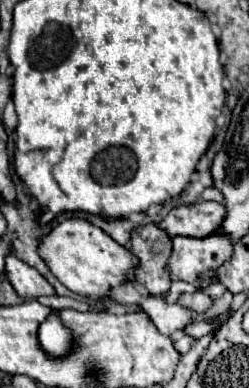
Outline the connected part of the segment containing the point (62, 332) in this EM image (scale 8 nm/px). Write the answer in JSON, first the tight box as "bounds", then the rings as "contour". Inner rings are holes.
{"bounds":[37,311,75,359],"contour":[[[51,311],[51,315],[39,325],[37,337],[41,349],[53,359],[61,359],[75,349],[75,335],[67,325],[63,325],[57,311]]]}

